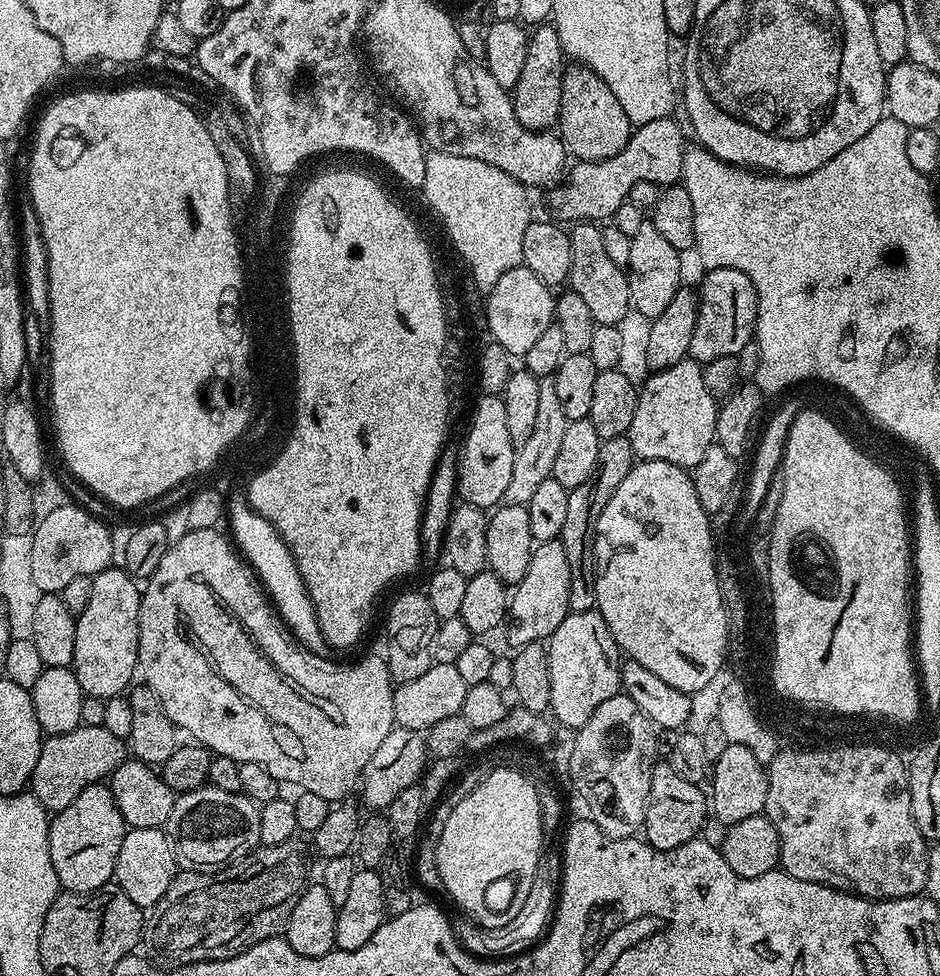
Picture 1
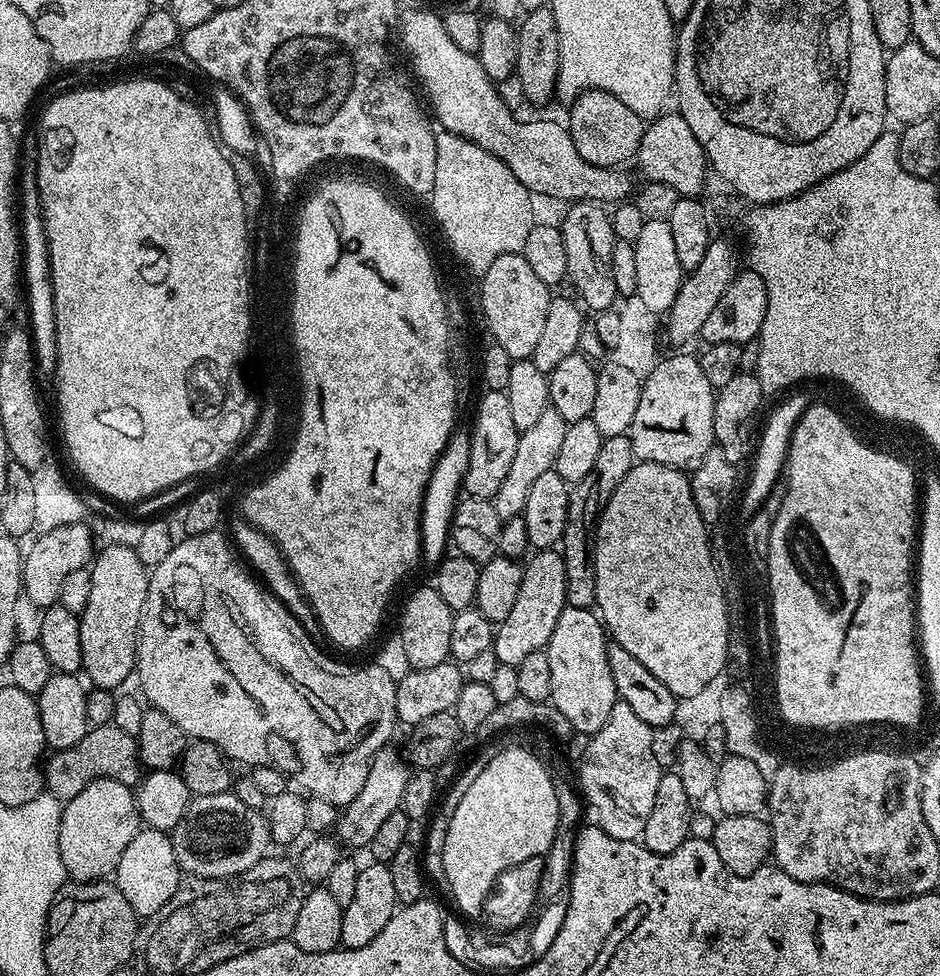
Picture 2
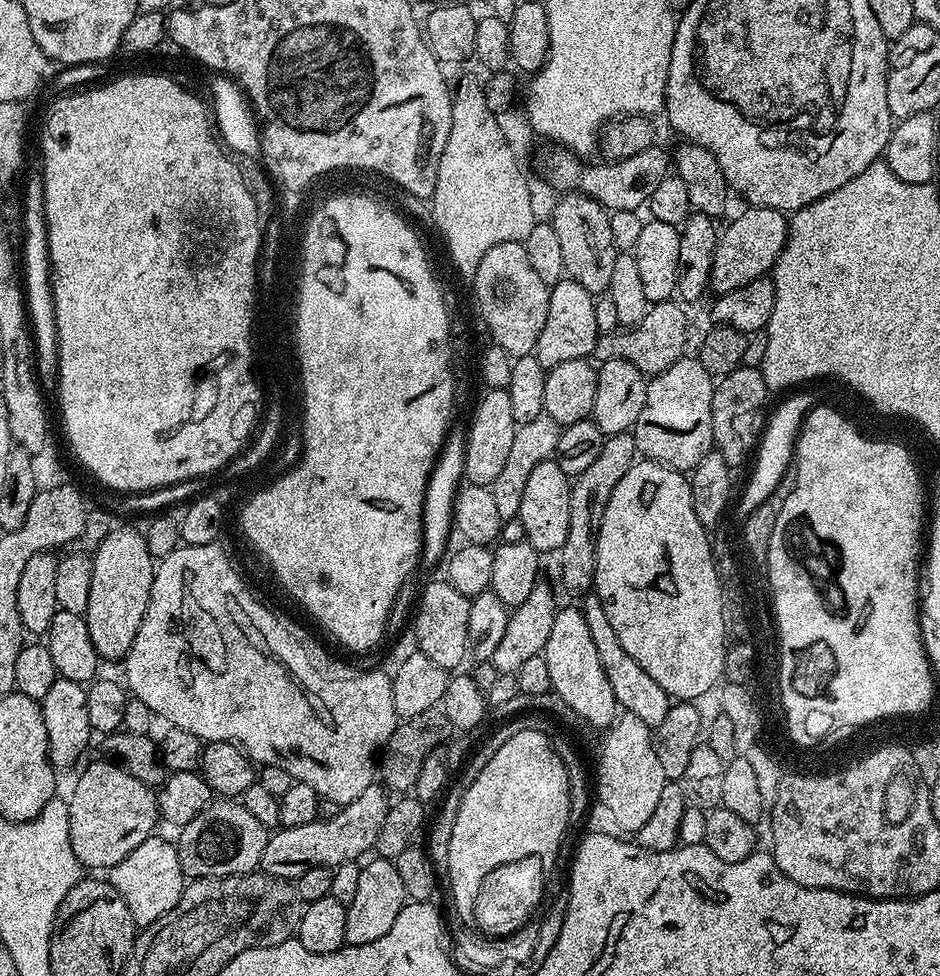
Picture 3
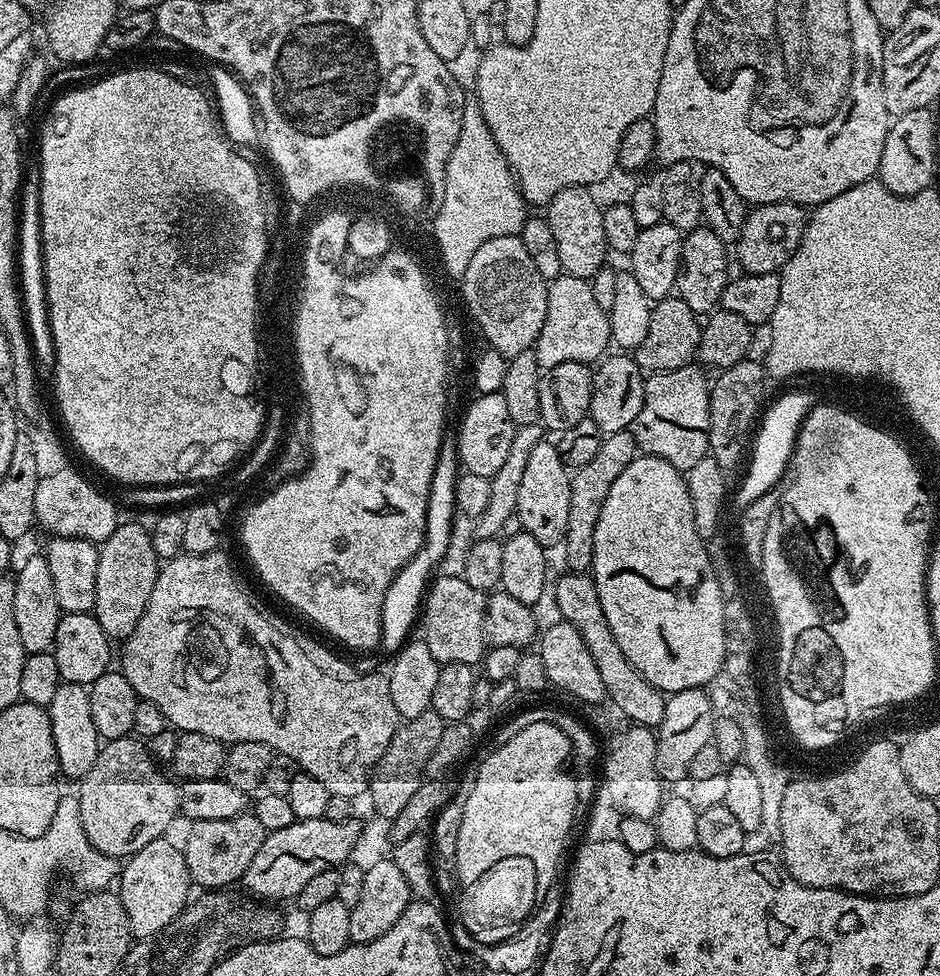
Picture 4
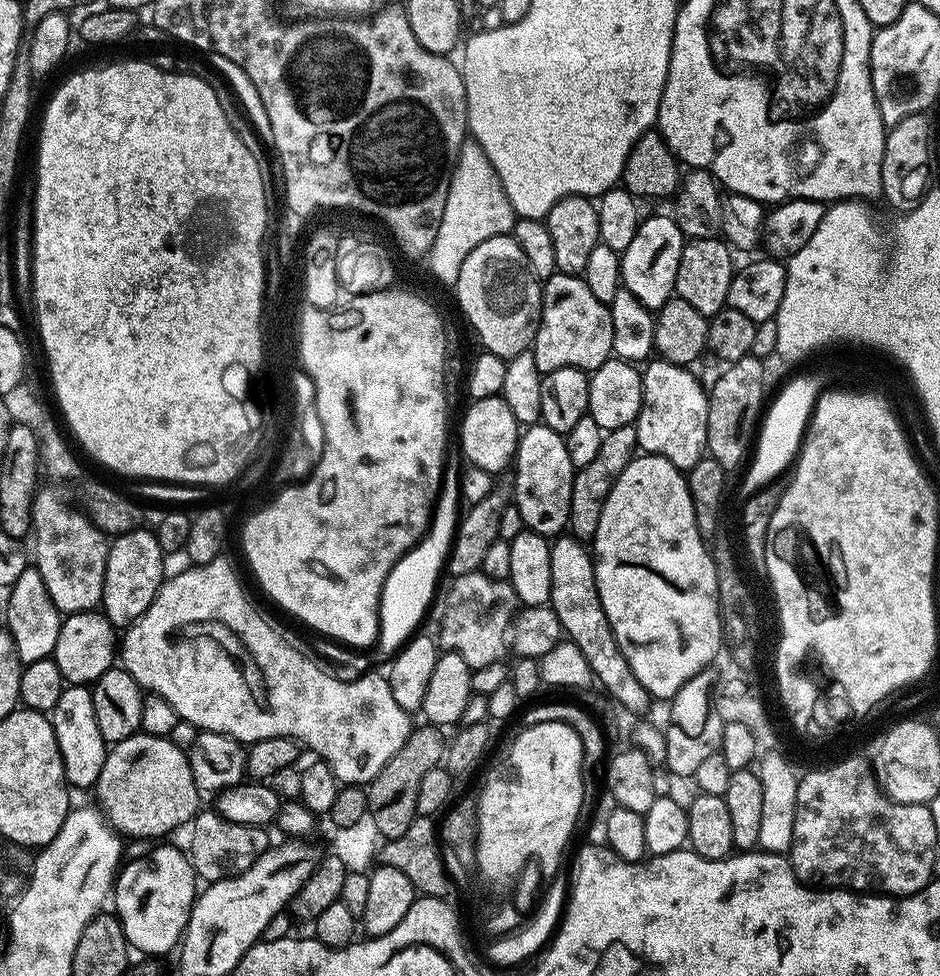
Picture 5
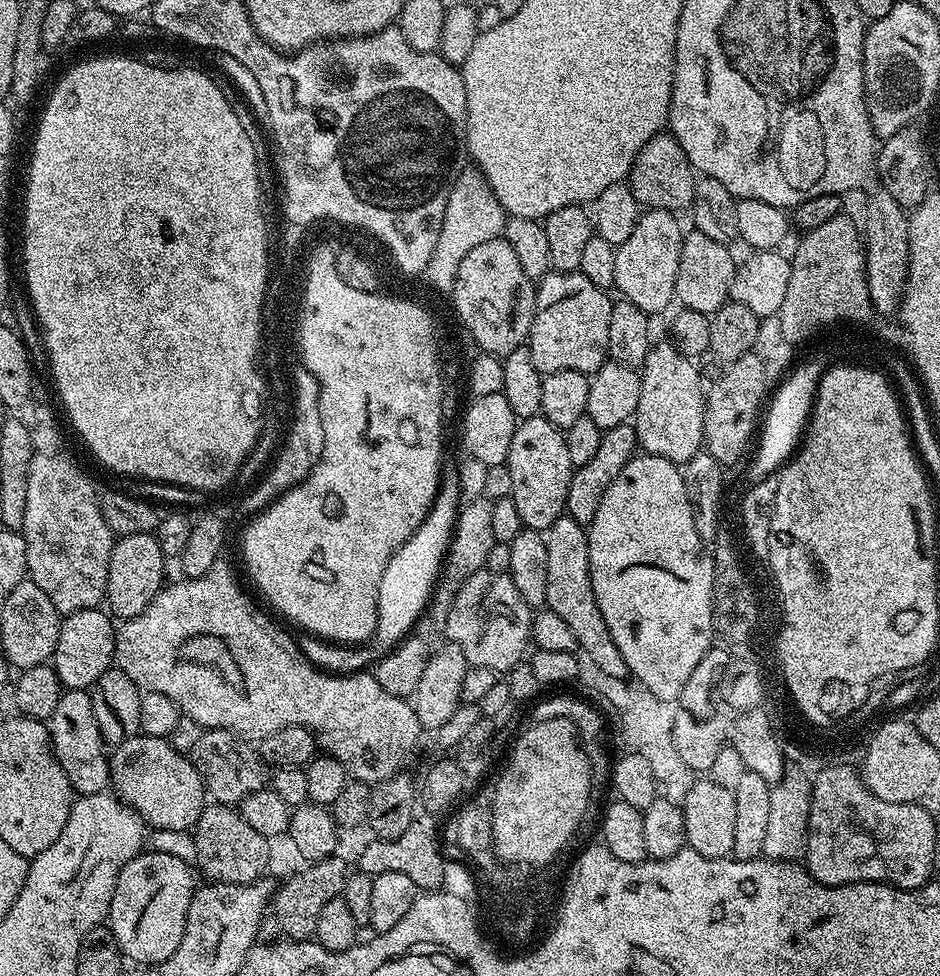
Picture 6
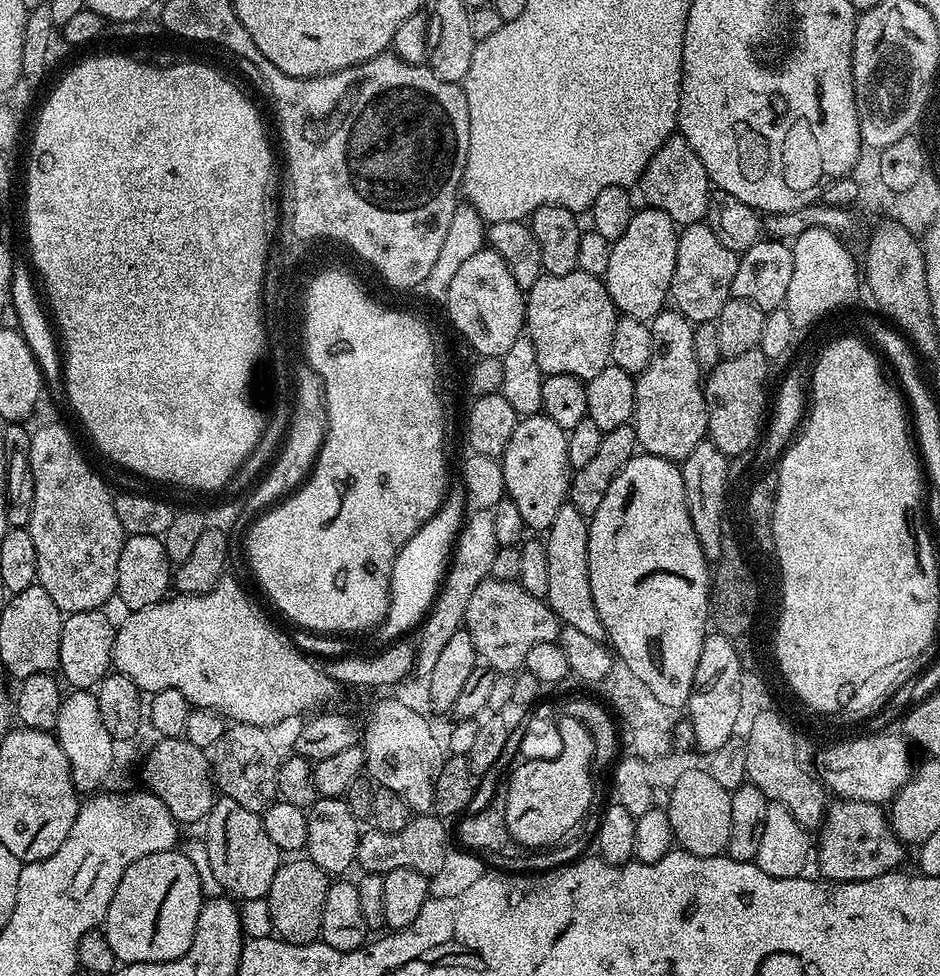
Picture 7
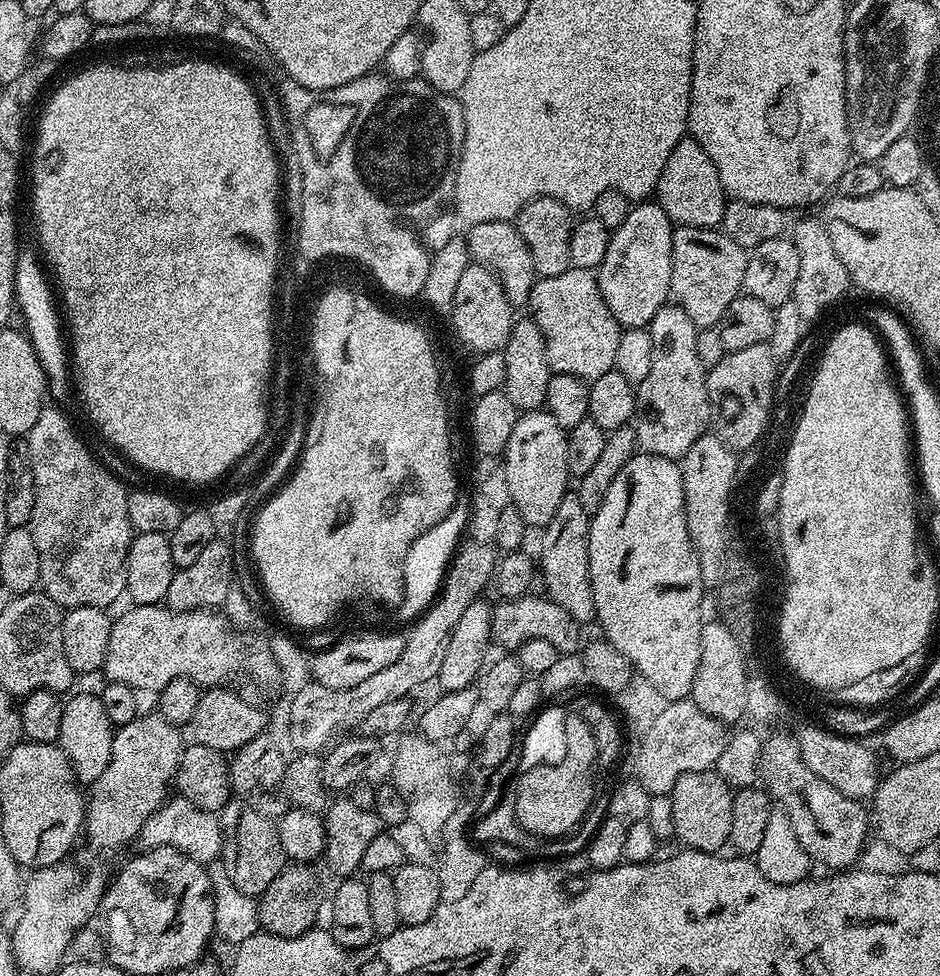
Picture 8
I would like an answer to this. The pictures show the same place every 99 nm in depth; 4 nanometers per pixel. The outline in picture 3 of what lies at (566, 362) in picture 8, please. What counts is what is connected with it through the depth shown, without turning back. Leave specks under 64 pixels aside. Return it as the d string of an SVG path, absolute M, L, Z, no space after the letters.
M563 279L550 288L550 311L546 313L546 326L542 326L542 334L538 334L536 361L546 370L558 366L558 362L583 360L593 355L596 341L602 334L598 330L598 322L594 322L594 306L596 300L593 293L582 290L578 282Z

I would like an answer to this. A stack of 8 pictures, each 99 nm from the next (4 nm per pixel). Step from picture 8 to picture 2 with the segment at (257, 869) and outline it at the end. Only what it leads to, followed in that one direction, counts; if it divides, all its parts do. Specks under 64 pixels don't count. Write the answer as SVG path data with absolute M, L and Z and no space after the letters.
M232 792L206 794L189 799L182 822L170 833L181 873L217 880L240 876L269 855L272 835L268 821L257 809L246 806Z

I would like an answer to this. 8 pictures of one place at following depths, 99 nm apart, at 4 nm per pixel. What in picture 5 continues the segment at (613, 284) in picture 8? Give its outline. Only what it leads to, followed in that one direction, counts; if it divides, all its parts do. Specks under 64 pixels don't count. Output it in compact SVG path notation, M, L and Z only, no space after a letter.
M671 215L648 216L641 219L630 246L620 253L620 279L623 287L628 288L642 306L659 310L674 296L678 278L678 262L682 262L682 250L686 237Z

